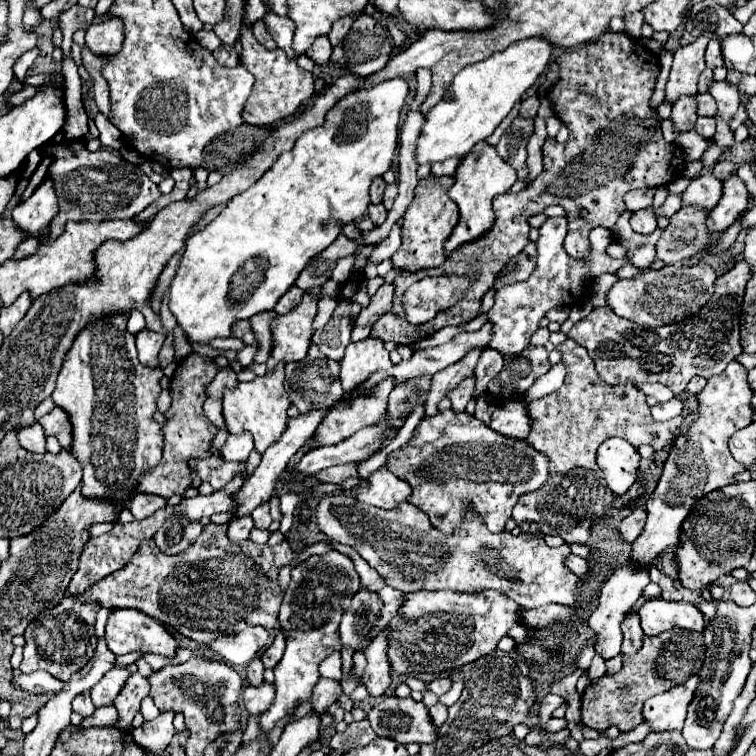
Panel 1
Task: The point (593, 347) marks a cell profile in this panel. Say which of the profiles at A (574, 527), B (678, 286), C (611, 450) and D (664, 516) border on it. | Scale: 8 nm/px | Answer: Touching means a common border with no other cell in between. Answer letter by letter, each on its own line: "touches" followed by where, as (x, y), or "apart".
A: touches (594, 365)
B: touches (666, 323)
C: apart
D: touches (722, 371)

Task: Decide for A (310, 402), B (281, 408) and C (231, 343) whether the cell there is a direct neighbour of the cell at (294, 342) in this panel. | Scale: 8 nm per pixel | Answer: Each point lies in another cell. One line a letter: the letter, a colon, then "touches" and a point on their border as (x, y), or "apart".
A: touches (303, 358)
B: touches (276, 365)
C: apart

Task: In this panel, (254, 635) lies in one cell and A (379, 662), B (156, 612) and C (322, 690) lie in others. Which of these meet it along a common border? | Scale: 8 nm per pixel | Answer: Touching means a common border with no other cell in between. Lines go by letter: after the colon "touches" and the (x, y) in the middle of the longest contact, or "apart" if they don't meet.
A: apart
B: touches (219, 637)
C: apart

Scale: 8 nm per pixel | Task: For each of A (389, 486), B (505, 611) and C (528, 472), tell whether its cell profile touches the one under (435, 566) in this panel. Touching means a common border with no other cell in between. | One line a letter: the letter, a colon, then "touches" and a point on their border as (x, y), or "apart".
A: touches (375, 506)
B: touches (471, 591)
C: touches (457, 524)

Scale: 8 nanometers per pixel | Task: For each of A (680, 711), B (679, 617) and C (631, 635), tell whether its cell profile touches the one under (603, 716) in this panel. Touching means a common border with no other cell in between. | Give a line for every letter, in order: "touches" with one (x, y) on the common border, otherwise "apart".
A: touches (664, 691)
B: touches (673, 628)
C: touches (638, 649)

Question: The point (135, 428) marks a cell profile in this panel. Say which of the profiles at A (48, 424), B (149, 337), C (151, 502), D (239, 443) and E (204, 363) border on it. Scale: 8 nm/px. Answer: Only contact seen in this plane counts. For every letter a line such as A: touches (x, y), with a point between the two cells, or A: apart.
A: touches (69, 421)
B: touches (138, 357)
C: touches (131, 500)
D: apart
E: touches (158, 463)

